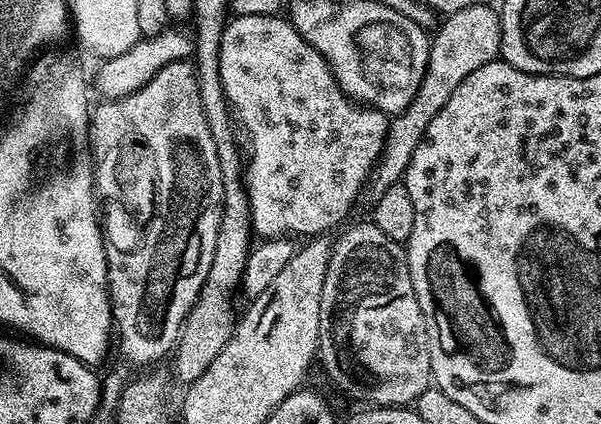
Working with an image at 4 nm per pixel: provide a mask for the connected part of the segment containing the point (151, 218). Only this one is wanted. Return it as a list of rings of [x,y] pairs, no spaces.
[[[192,61],[167,64],[139,92],[100,104],[92,107],[87,142],[98,158],[95,194],[103,215],[115,346],[127,361],[149,366],[176,347],[182,322],[207,280],[224,200],[219,157],[200,102]]]

